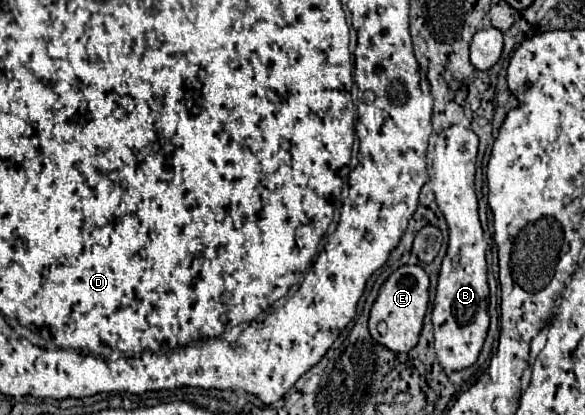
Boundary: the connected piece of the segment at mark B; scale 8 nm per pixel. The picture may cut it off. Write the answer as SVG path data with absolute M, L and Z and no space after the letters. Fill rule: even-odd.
M453 125L437 135L433 149L433 193L449 227L449 247L439 271L431 321L435 329L437 361L443 369L451 371L471 367L477 361L489 329L489 287L485 261L487 243L483 239L483 229L477 217L477 195L473 189L477 147L479 139L473 131L461 125Z

